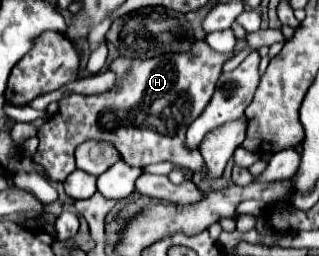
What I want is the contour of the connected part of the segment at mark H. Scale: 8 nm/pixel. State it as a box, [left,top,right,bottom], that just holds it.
[33,29,285,181]

